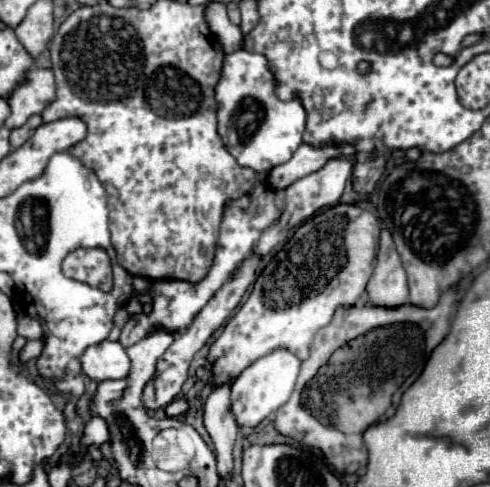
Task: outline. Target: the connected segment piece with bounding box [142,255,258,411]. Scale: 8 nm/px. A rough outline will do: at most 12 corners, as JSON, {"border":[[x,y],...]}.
{"border":[[258,257],[242,267],[174,337],[142,393],[146,409],[170,405],[192,357],[238,307]]}

